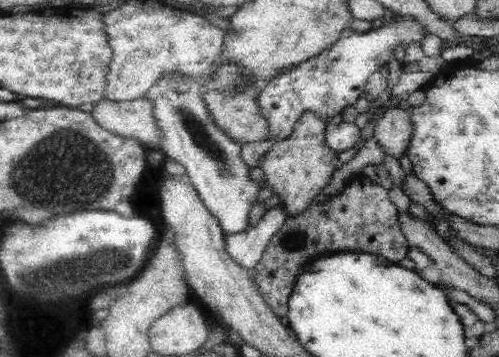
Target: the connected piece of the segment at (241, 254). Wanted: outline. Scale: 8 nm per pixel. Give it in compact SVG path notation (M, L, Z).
M284 205L267 209L257 224L239 235L227 237L226 249L229 256L244 270L253 271L271 239L287 223L287 218L289 215Z

